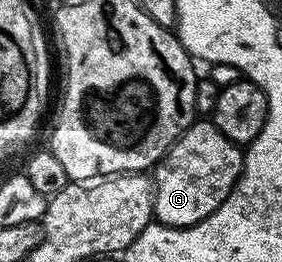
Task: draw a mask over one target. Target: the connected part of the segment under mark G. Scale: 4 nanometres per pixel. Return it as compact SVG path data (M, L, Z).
M194 120L152 170L154 218L173 229L186 229L188 225L207 219L207 215L231 195L243 166L245 154L242 146L227 139L212 120Z

